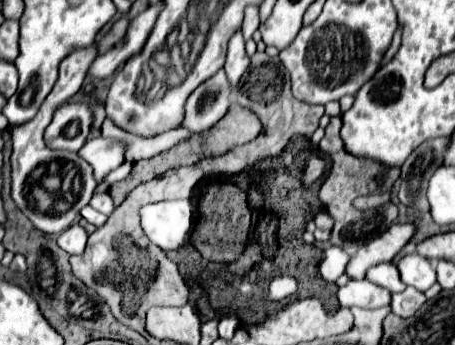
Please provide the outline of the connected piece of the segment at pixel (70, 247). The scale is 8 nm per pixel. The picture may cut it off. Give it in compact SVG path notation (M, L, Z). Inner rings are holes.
M73 223L67 231L63 231L63 235L59 235L59 247L71 255L83 253L85 243L87 243L87 231L79 223Z

